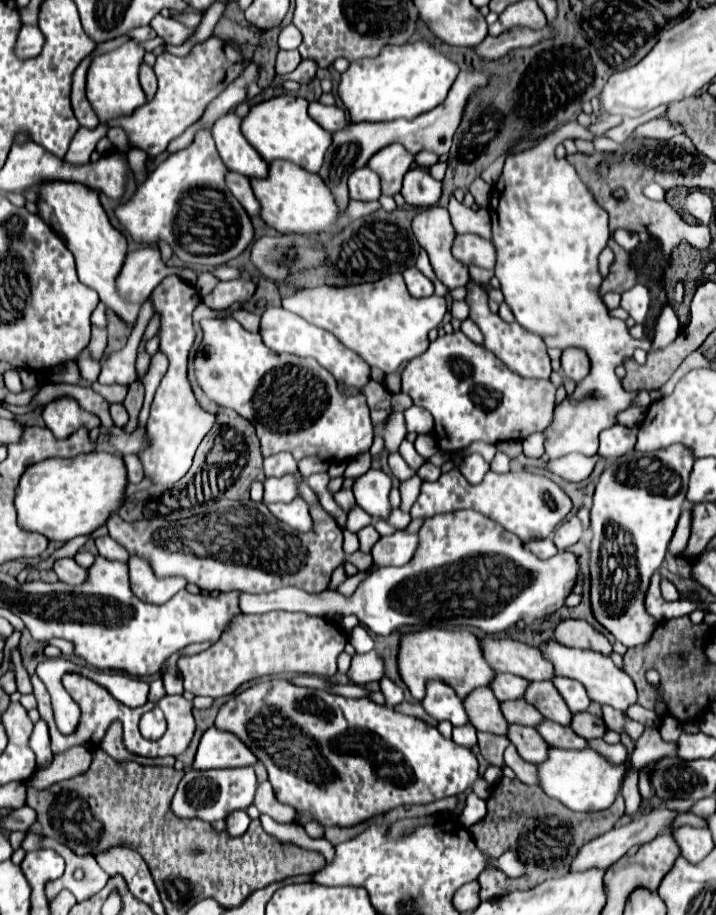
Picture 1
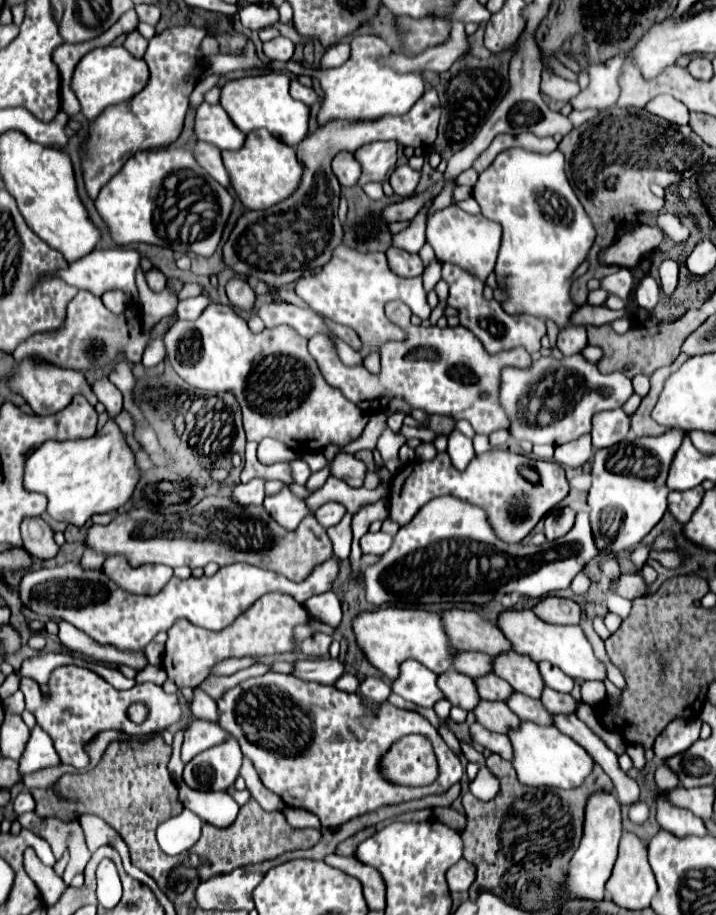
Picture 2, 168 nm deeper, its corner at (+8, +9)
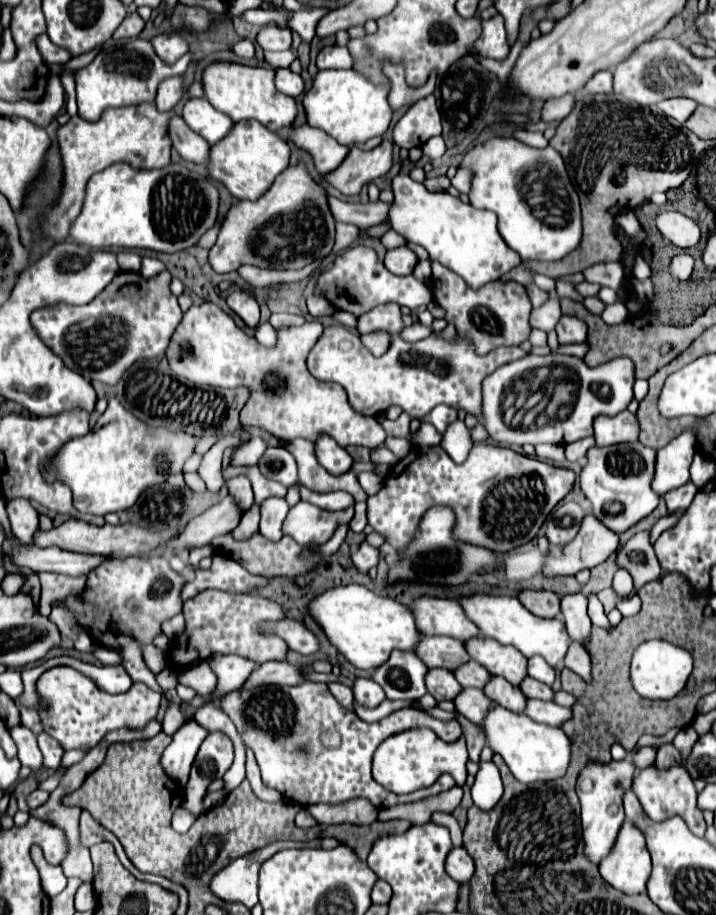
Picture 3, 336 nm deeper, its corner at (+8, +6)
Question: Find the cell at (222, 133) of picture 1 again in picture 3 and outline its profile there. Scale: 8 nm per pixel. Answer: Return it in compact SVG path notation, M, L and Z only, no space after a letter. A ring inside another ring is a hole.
M190 98L184 104L182 118L186 124L198 132L208 144L216 144L232 128L232 120L218 112L206 98Z

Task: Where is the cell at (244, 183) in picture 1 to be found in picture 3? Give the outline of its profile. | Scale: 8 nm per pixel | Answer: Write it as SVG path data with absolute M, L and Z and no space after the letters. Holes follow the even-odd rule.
M176 112L172 114L172 118L168 122L168 136L172 140L172 146L176 148L176 152L184 160L190 160L190 162L196 162L196 164L204 164L206 166L210 144L204 142L200 134L192 132L186 126L186 122L182 120L182 116L178 116Z

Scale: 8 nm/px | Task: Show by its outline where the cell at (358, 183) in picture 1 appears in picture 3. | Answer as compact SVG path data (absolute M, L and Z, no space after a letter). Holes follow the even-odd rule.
M310 124L286 126L280 130L280 138L292 140L298 148L306 150L312 156L316 170L322 174L332 172L336 166L340 166L340 160L344 160L348 154L348 146L338 144L322 128L314 128Z

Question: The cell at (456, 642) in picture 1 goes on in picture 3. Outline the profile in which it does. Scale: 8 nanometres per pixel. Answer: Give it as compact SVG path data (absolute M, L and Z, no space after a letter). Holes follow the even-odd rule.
M360 584L334 586L314 596L308 604L308 614L322 628L328 642L340 650L348 662L364 670L372 670L376 664L388 660L394 648L414 650L420 638L408 606L402 606L390 598L376 596Z

